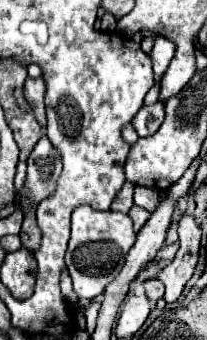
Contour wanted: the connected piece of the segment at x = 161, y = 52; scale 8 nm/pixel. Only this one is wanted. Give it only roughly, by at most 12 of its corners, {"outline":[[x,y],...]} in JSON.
{"outline":[[150,31],[142,35],[154,37],[152,69],[156,81],[164,75],[174,57],[176,45],[162,35]]}

